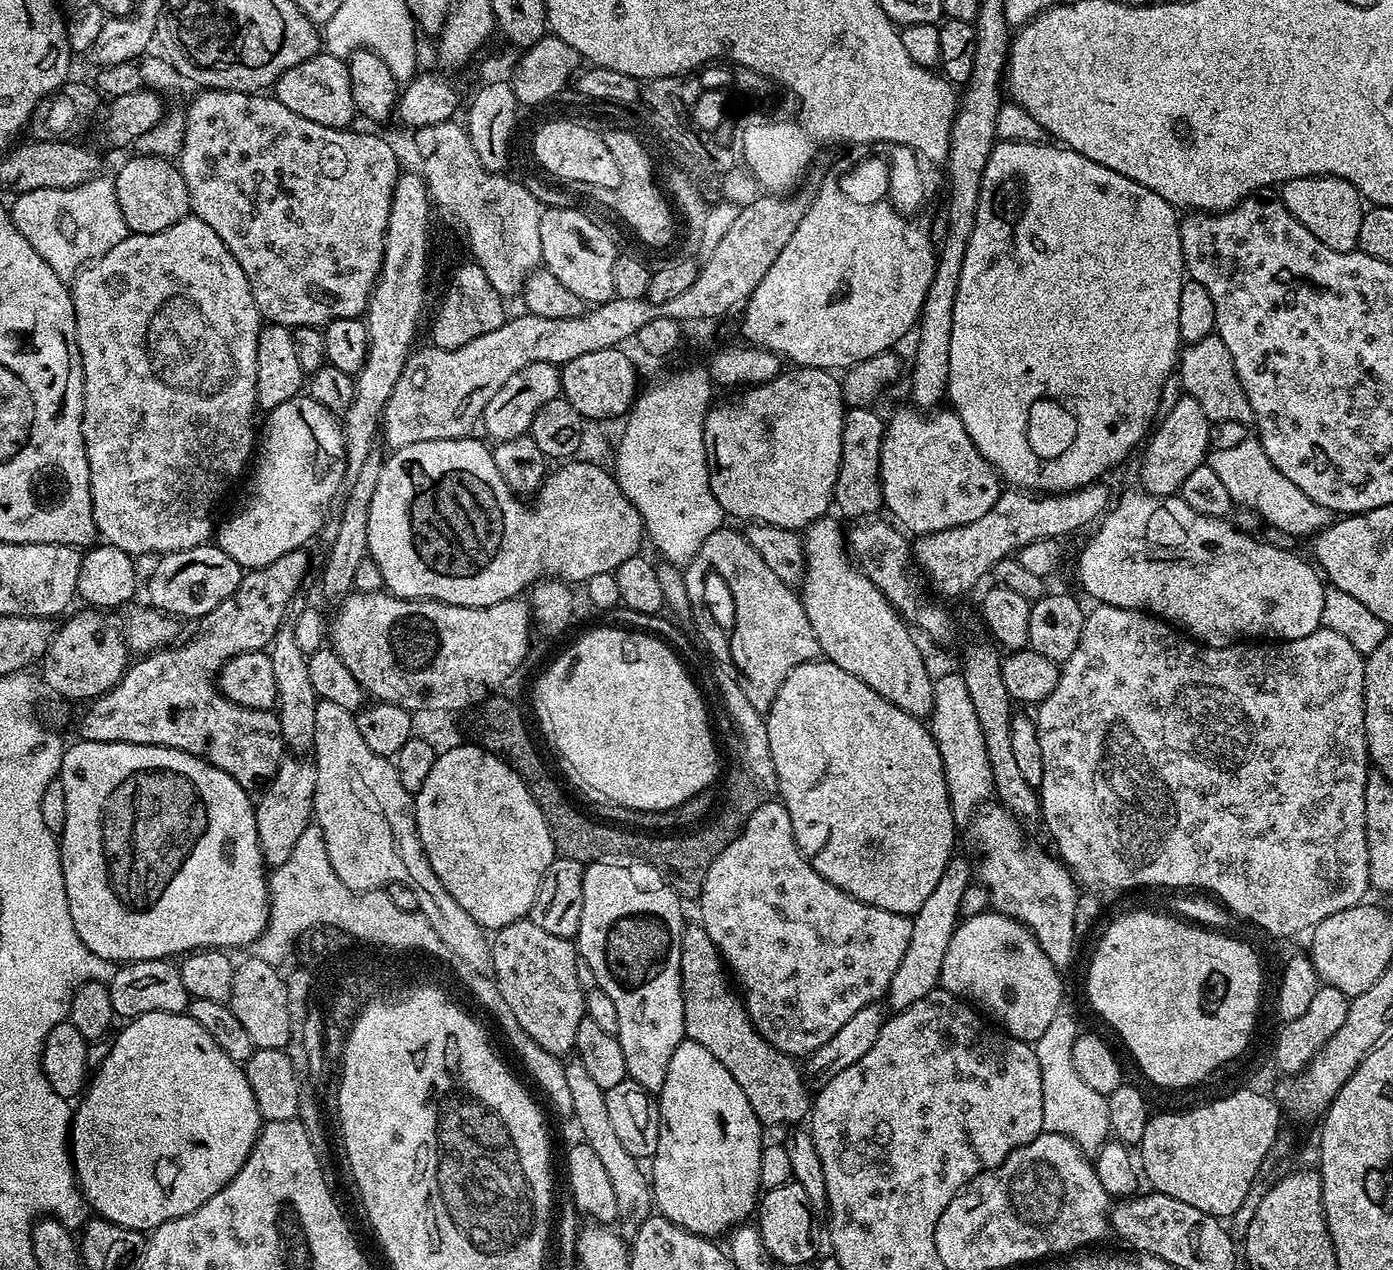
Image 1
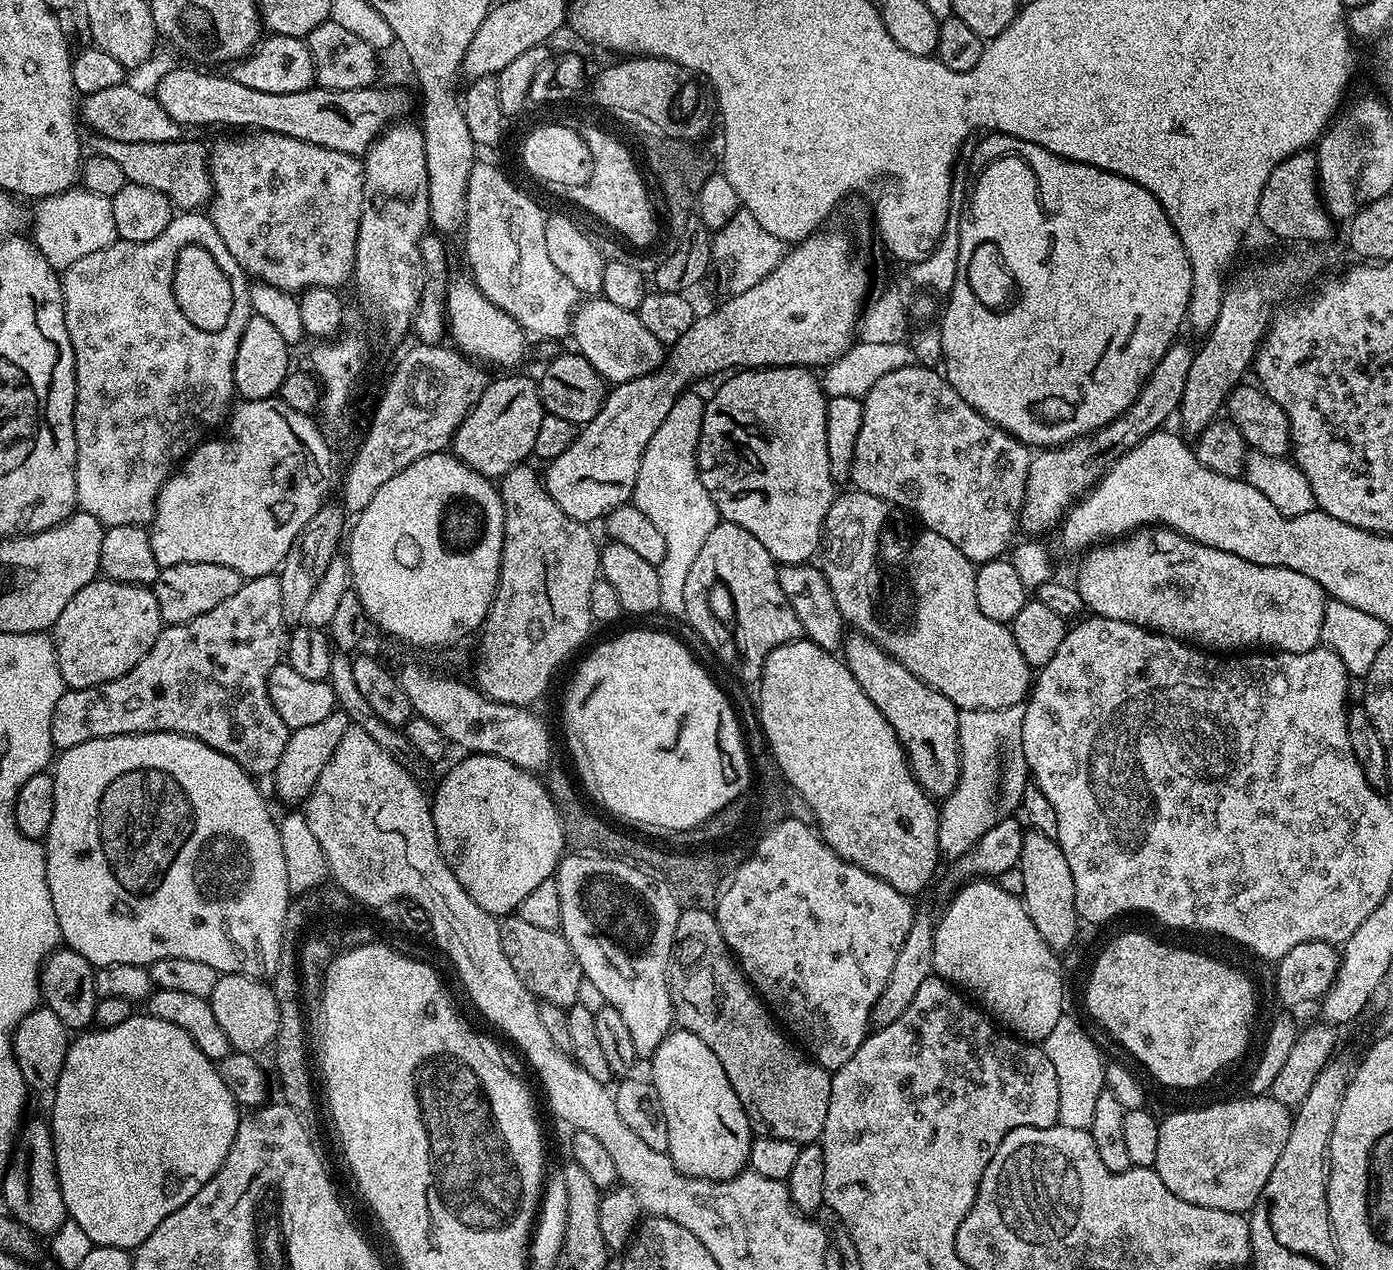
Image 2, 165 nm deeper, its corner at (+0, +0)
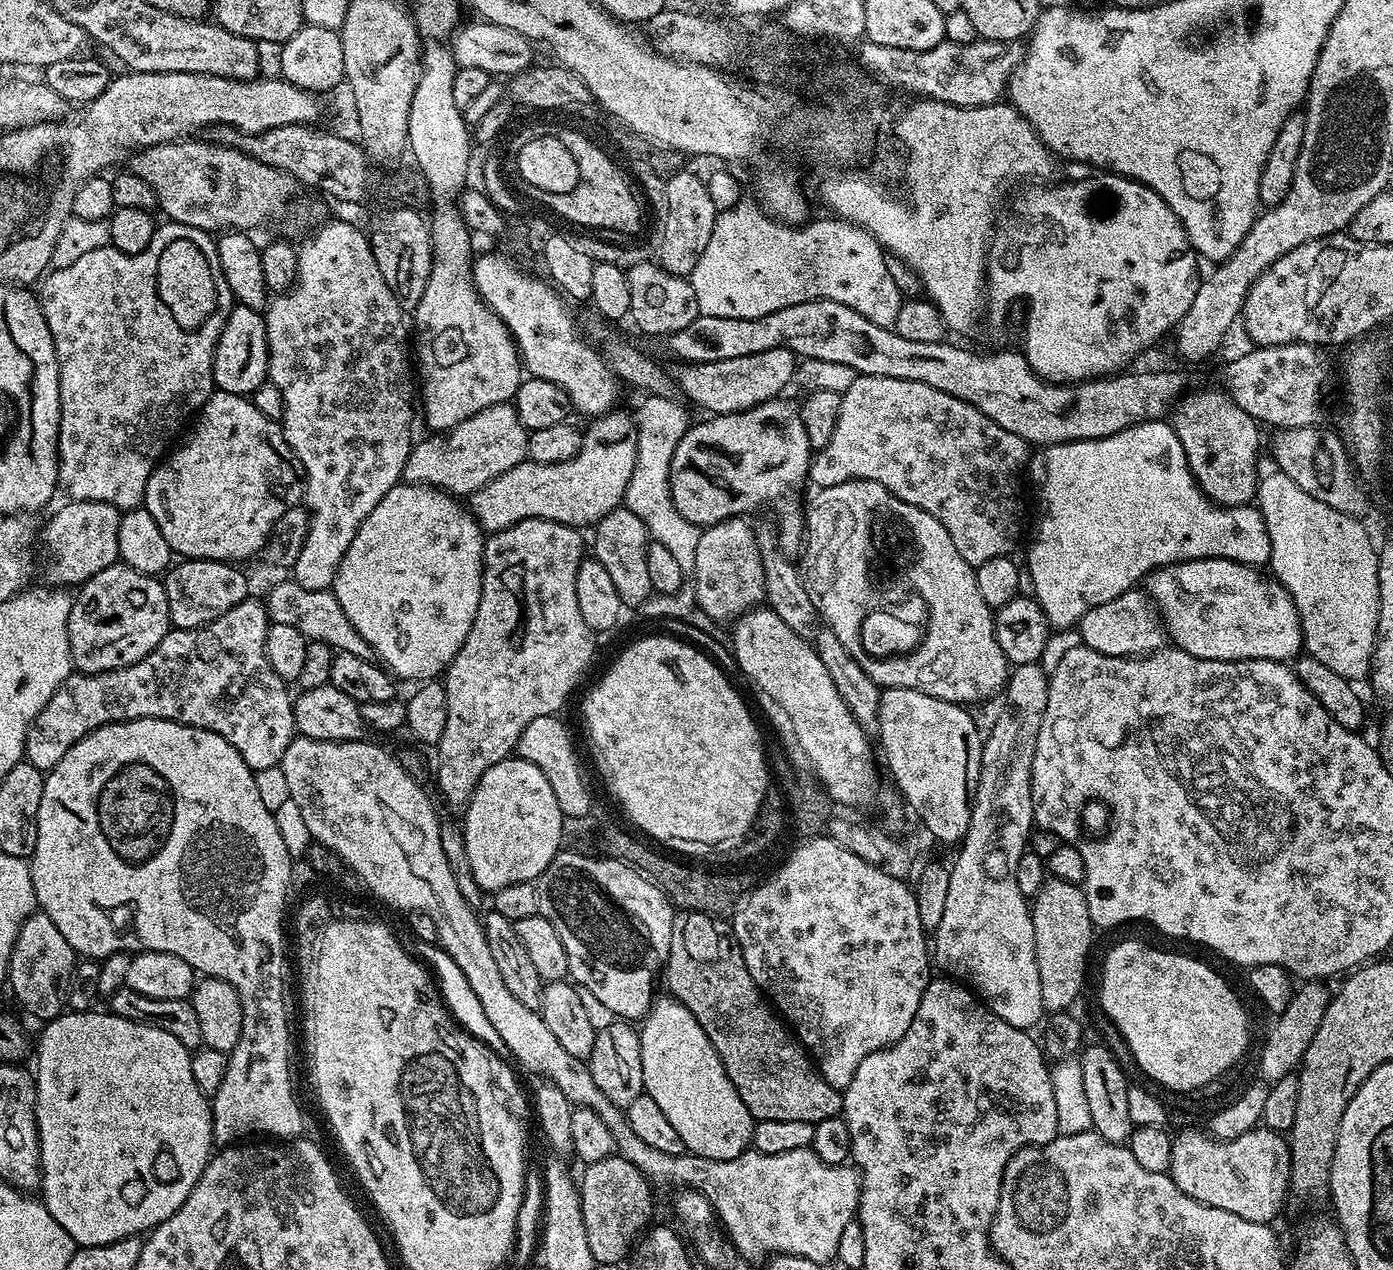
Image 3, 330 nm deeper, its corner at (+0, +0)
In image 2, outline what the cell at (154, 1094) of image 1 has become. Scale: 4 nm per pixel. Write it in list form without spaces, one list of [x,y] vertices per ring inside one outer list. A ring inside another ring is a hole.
[[[133,1014],[126,1018],[126,1022],[118,1022],[118,1026],[101,1028],[99,1030],[84,1030],[80,1036],[68,1045],[66,1062],[62,1066],[62,1074],[58,1078],[54,1091],[51,1093],[52,1116],[50,1115],[50,1127],[52,1130],[52,1145],[56,1155],[56,1173],[62,1190],[62,1198],[66,1202],[69,1220],[78,1222],[82,1226],[82,1234],[90,1238],[94,1246],[114,1246],[115,1248],[127,1248],[135,1250],[139,1248],[158,1226],[162,1226],[164,1219],[174,1210],[186,1206],[214,1174],[226,1162],[226,1154],[230,1154],[230,1146],[234,1142],[234,1134],[238,1130],[242,1112],[236,1103],[234,1094],[226,1090],[226,1082],[222,1082],[222,1074],[219,1067],[194,1046],[194,1038],[186,1034],[186,1030],[178,1030],[170,1022],[162,1022],[162,1018],[154,1018],[147,1014]]]

